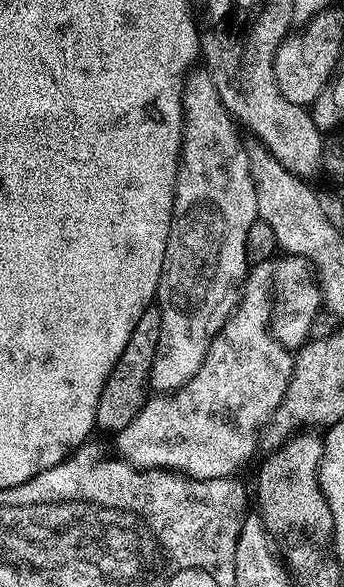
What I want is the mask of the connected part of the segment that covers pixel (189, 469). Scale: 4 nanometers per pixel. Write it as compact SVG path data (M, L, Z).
M272 262L250 266L237 309L213 338L199 373L168 397L150 398L135 421L131 421L127 429L116 432L117 447L121 450L118 452L122 458L136 467L175 471L191 479L227 479L236 476L237 470L256 453L261 430L270 426L293 380L294 352L283 346L271 330L274 268Z

